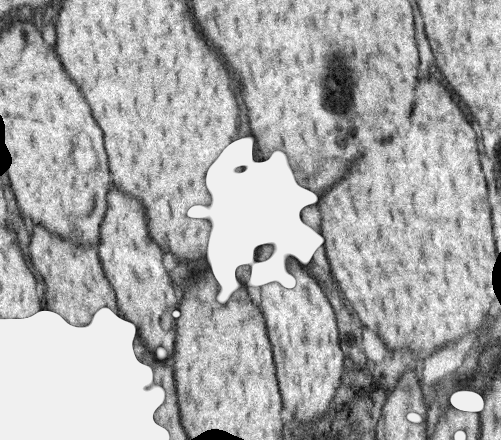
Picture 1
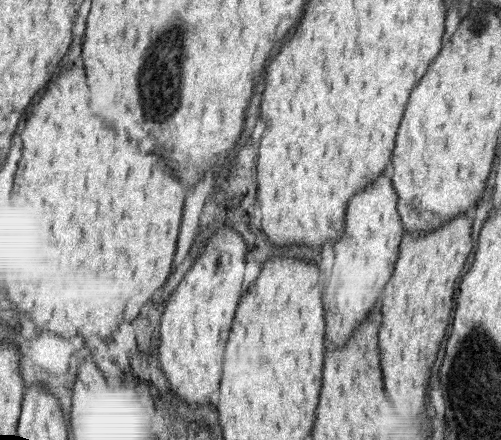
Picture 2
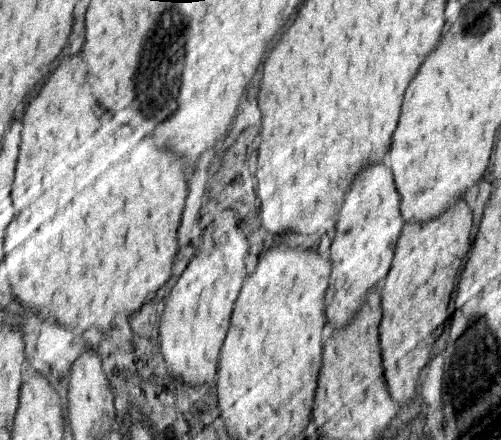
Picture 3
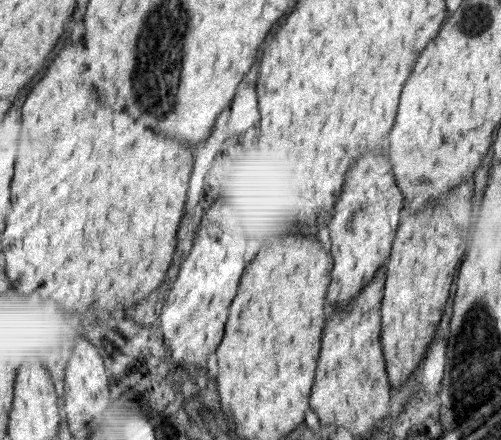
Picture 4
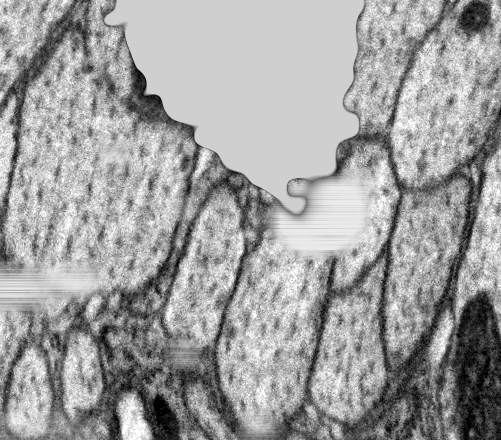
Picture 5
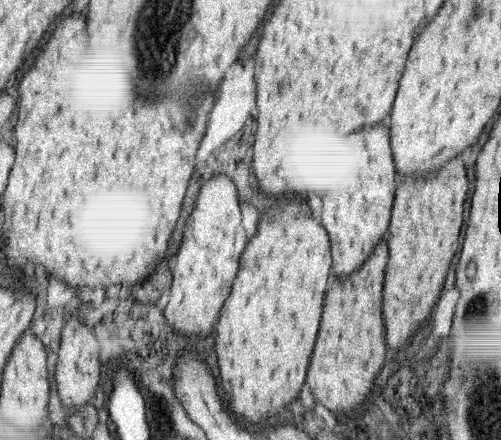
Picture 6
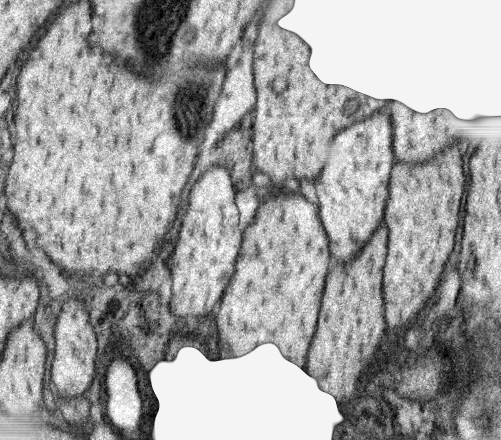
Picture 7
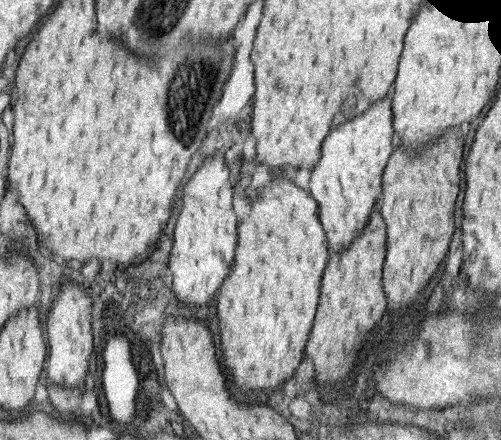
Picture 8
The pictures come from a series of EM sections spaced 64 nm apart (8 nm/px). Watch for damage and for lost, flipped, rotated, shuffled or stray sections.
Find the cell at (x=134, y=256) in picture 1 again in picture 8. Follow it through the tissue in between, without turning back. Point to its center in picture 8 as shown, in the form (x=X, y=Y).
(x=349, y=179)

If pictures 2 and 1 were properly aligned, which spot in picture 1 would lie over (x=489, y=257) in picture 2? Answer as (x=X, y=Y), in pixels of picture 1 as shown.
(x=11, y=257)

